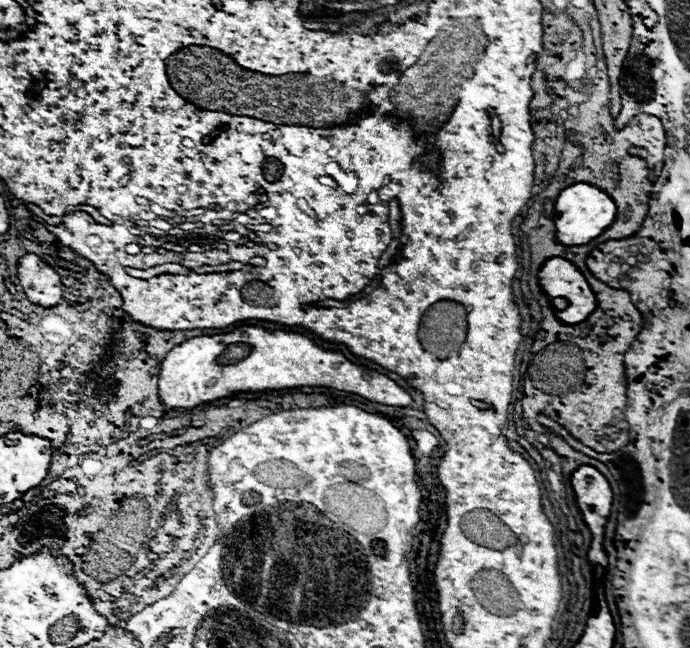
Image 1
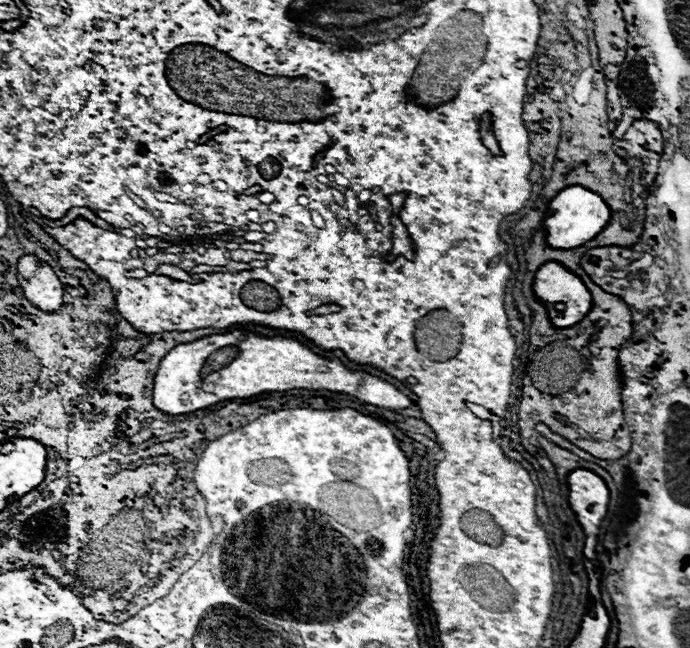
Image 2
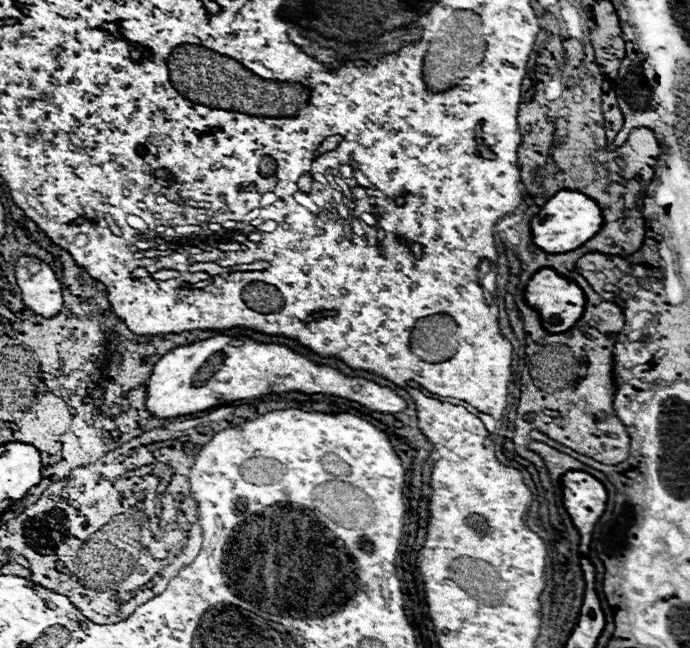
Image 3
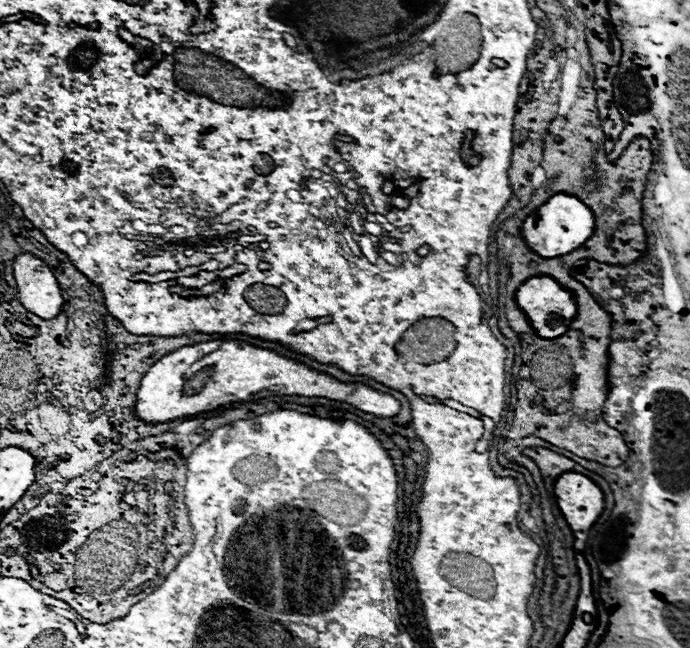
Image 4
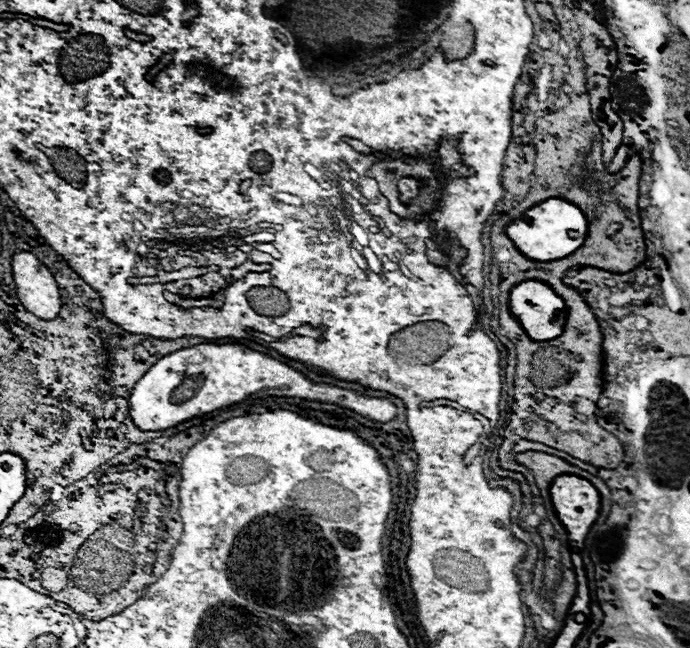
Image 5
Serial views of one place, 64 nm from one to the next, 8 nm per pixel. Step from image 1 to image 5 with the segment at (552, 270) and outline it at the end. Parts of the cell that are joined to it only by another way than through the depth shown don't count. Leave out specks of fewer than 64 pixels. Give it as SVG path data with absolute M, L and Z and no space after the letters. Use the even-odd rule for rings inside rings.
M538 280L514 286L508 296L508 310L536 342L554 340L562 334L566 322L564 302L548 284L540 284Z

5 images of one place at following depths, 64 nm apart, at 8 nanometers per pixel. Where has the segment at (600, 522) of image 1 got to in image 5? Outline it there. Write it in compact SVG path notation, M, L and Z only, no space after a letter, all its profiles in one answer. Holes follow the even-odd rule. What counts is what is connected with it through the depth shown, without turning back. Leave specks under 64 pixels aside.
M562 474L550 484L550 502L568 532L570 546L580 550L600 512L598 490L584 478Z

